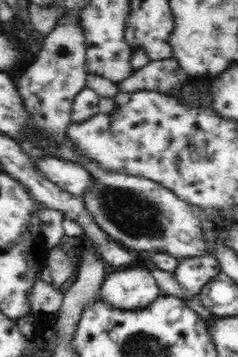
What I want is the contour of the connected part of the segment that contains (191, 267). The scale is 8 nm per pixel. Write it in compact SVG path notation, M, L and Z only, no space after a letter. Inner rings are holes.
M212 254L204 257L188 257L179 260L173 271L180 285L192 295L199 294L202 288L218 274L222 273L220 262Z

